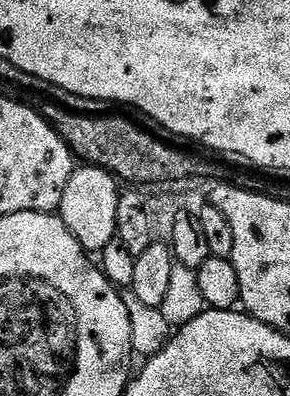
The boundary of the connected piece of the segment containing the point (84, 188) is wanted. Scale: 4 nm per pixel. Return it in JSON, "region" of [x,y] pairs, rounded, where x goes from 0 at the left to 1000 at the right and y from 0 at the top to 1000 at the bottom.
{"region":[[[272,419],[238,449],[238,470],[224,470],[224,490],[210,490],[210,520],[197,543],[238,581],[238,591],[266,601],[290,636],[352,641],[362,621],[376,621],[376,611],[403,601],[397,583],[414,482],[414,457],[355,424]]]}

